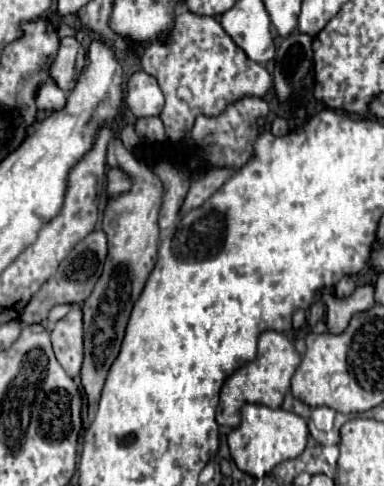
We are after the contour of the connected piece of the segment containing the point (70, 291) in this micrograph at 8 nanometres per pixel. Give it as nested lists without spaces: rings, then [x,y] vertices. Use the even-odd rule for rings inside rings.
[[[93,231],[91,235],[87,235],[87,239],[83,239],[83,243],[77,243],[73,247],[73,251],[61,261],[57,273],[31,297],[31,303],[25,307],[25,311],[21,315],[23,325],[45,323],[51,307],[55,307],[59,303],[79,303],[81,305],[91,295],[91,291],[103,271],[105,257],[107,257],[107,235],[103,231]]]

